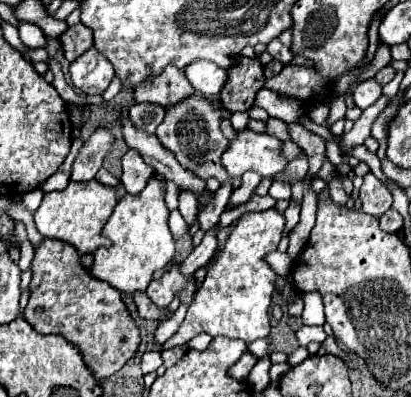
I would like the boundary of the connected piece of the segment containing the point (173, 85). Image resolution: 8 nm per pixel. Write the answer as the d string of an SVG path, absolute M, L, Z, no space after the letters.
M166 67L158 77L148 77L134 89L134 101L148 101L166 107L170 103L182 101L192 93L192 85L188 83L184 71Z

